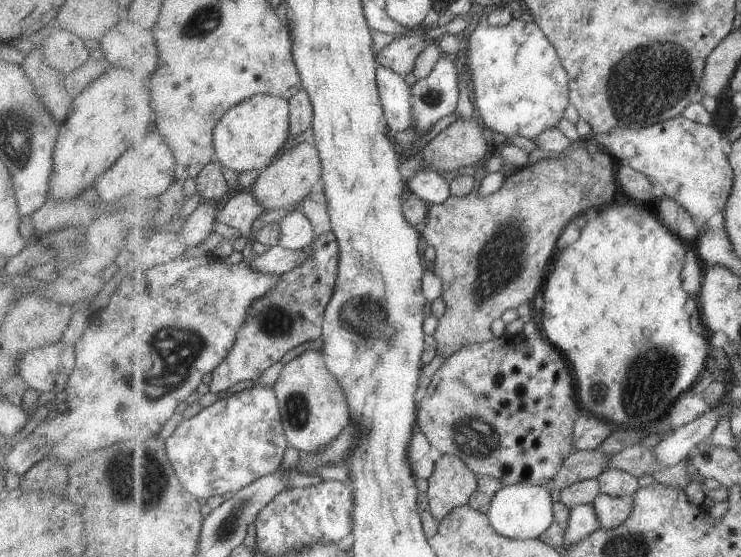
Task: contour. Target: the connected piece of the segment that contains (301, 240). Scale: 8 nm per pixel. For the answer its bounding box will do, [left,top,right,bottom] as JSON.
[279,209,316,250]

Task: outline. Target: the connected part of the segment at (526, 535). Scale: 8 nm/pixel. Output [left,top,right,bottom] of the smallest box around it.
[488,483,553,540]

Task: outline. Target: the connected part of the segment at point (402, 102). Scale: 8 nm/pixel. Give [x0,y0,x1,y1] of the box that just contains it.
[377,66,415,137]

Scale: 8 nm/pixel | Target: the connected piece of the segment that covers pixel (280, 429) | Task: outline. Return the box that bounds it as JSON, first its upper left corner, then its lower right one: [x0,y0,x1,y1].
[166,386,288,498]

